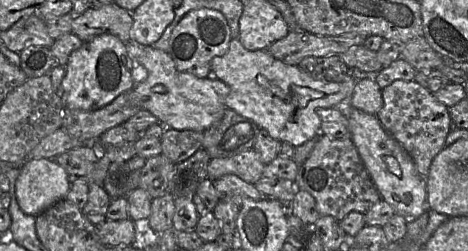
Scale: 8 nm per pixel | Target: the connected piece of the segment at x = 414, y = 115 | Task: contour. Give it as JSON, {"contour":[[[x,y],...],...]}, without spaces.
{"contour":[[[396,80],[382,89],[383,107],[376,117],[385,130],[397,140],[412,157],[419,176],[426,178],[436,155],[446,147],[446,138],[452,130],[449,108],[414,80]]]}

